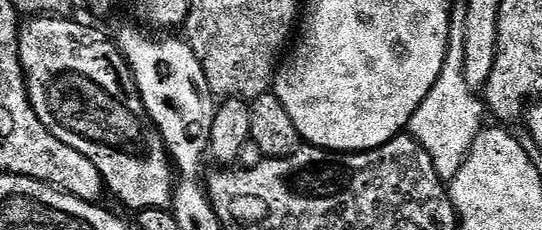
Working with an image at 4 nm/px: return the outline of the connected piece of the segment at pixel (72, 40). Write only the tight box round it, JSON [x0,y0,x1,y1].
[20,16,174,210]

